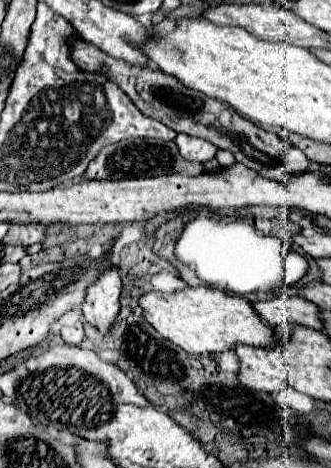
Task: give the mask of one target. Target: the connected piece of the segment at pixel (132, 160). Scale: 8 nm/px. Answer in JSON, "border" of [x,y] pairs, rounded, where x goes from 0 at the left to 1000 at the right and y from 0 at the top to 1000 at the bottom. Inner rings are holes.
{"border":[[[387,297],[356,301],[314,314],[284,344],[272,344],[260,361],[260,382],[369,382],[369,378],[471,378],[502,370],[562,370],[562,374],[604,374],[616,365],[610,348],[568,344],[544,331],[526,301],[477,301],[477,297]]]}

